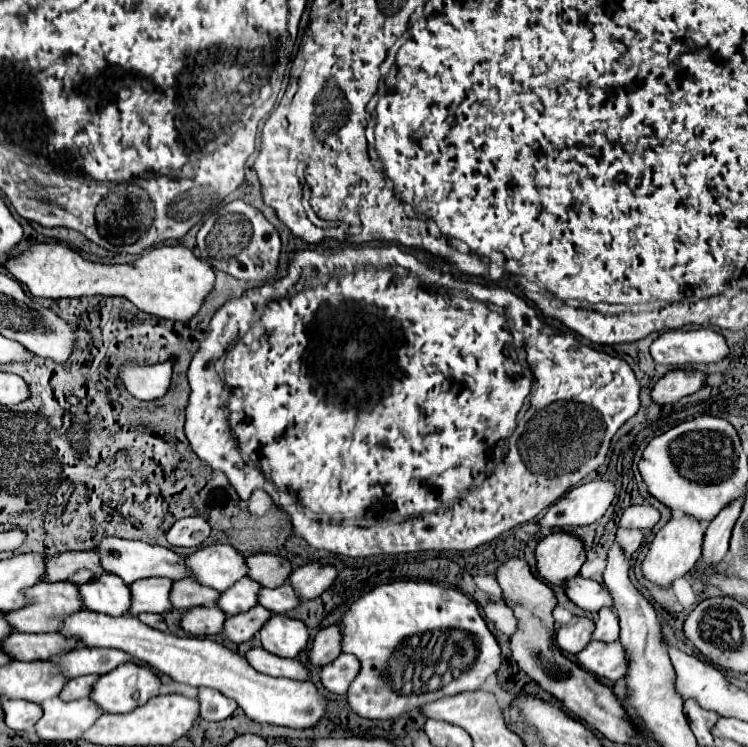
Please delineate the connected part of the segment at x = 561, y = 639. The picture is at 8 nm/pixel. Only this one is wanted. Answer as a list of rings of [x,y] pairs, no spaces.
[[[572,617],[570,623],[562,625],[556,633],[556,643],[564,653],[582,651],[592,641],[594,621],[590,617]]]

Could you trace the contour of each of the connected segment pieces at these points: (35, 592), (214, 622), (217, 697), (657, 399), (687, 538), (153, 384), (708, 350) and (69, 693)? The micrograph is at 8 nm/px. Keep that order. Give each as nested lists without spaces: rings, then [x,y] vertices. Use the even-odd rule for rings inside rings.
[[[56,581],[56,583],[38,583],[34,587],[28,589],[26,597],[32,601],[30,605],[10,611],[6,615],[8,623],[22,633],[50,633],[56,631],[56,627],[60,627],[60,619],[66,619],[68,615],[72,615],[72,611],[82,611],[84,603],[80,603],[80,593],[78,593],[78,585],[70,583],[70,581]]]
[[[194,607],[192,613],[186,613],[182,619],[182,629],[194,637],[218,635],[224,629],[226,617],[218,607]]]
[[[208,687],[200,689],[198,699],[200,699],[200,717],[204,721],[222,721],[230,717],[238,707],[234,699],[228,699],[220,691]]]
[[[678,369],[678,371],[670,371],[666,373],[652,389],[650,397],[654,403],[658,405],[666,405],[666,403],[674,403],[680,401],[686,395],[696,393],[702,383],[704,383],[706,375],[700,371],[692,371],[692,369]]]
[[[672,513],[672,519],[654,535],[648,555],[642,561],[642,575],[652,581],[654,585],[666,589],[668,585],[672,585],[674,579],[686,575],[688,571],[692,571],[702,555],[702,537],[704,537],[706,525],[690,519],[688,515],[682,513]]]
[[[156,363],[156,365],[126,365],[120,373],[126,389],[142,401],[154,401],[164,397],[172,379],[172,363]]]
[[[712,329],[666,331],[650,347],[658,365],[686,367],[690,363],[718,363],[728,357],[724,337]]]
[[[82,675],[76,679],[70,679],[68,685],[64,687],[64,691],[60,693],[60,699],[64,701],[74,701],[74,699],[82,699],[82,697],[90,697],[94,683],[98,681],[98,675]]]

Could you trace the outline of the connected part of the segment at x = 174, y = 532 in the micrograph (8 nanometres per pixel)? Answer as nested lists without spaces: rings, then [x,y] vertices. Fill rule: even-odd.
[[[186,517],[176,521],[168,531],[168,543],[174,547],[200,547],[210,535],[210,525],[202,517]]]

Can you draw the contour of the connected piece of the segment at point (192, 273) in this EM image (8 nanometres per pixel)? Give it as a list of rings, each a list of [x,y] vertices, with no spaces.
[[[32,243],[32,249],[8,261],[6,269],[20,283],[24,283],[34,297],[62,299],[122,295],[130,299],[140,311],[172,321],[190,321],[200,311],[206,295],[214,289],[212,267],[182,245],[162,245],[150,249],[134,263],[104,265],[82,259],[76,251],[62,243]]]

